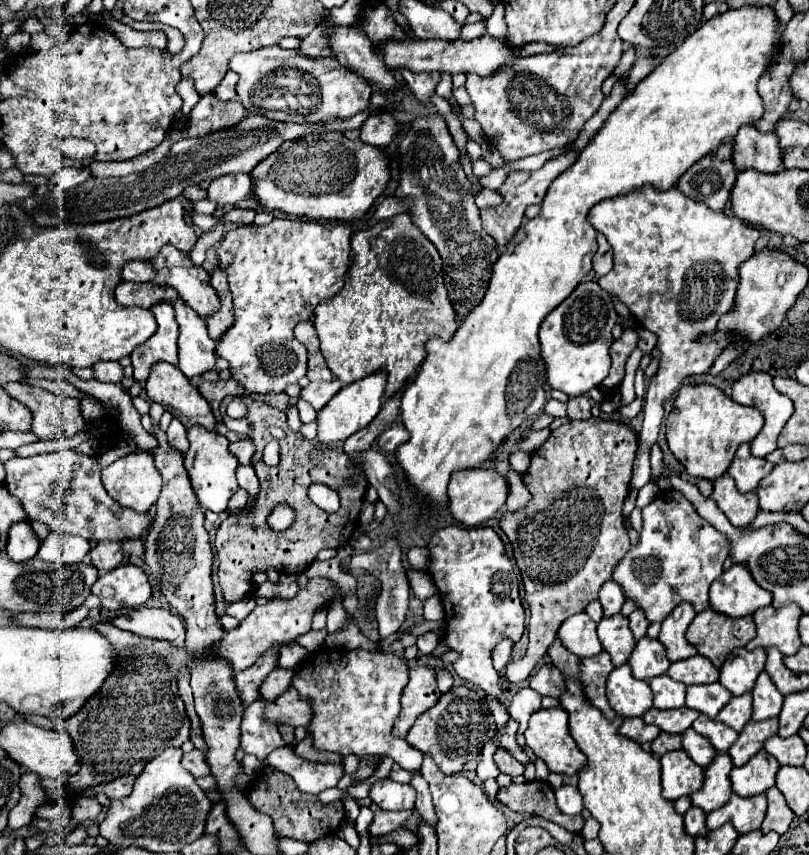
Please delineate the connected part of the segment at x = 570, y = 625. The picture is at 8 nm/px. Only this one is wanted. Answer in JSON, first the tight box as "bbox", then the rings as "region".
{"bbox":[557,612,603,658],"region":[[[585,612],[573,614],[561,624],[561,628],[557,630],[557,638],[571,654],[579,658],[589,658],[603,650],[595,628],[597,624]]]}

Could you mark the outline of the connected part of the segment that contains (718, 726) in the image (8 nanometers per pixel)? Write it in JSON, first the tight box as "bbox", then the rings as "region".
{"bbox":[691,714,739,754],"region":[[[699,714],[699,718],[693,722],[691,728],[693,728],[697,734],[705,736],[719,754],[727,754],[729,748],[731,748],[731,744],[733,744],[733,742],[737,740],[737,736],[739,736],[739,734],[733,732],[729,726],[725,726],[725,724],[721,724],[721,722],[715,722],[715,720],[707,718],[705,714]]]}

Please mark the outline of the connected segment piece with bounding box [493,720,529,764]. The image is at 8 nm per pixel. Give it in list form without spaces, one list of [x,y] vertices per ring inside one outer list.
[[[509,720],[503,728],[497,730],[497,736],[495,736],[493,740],[497,740],[497,746],[499,746],[499,748],[505,748],[509,754],[515,754],[515,758],[517,758],[519,762],[527,764],[527,762],[529,762],[527,754],[525,754],[525,752],[517,746],[517,742],[515,742],[515,732],[517,732],[517,728],[519,728],[519,724],[517,724],[515,720]]]

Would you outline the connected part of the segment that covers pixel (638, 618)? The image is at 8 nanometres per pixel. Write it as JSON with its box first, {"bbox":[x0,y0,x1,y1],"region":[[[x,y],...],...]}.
{"bbox":[629,610,649,640],"region":[[[633,610],[629,614],[629,628],[631,628],[635,640],[641,640],[645,636],[647,626],[649,626],[649,622],[647,622],[647,618],[643,618],[643,612],[641,610]]]}

